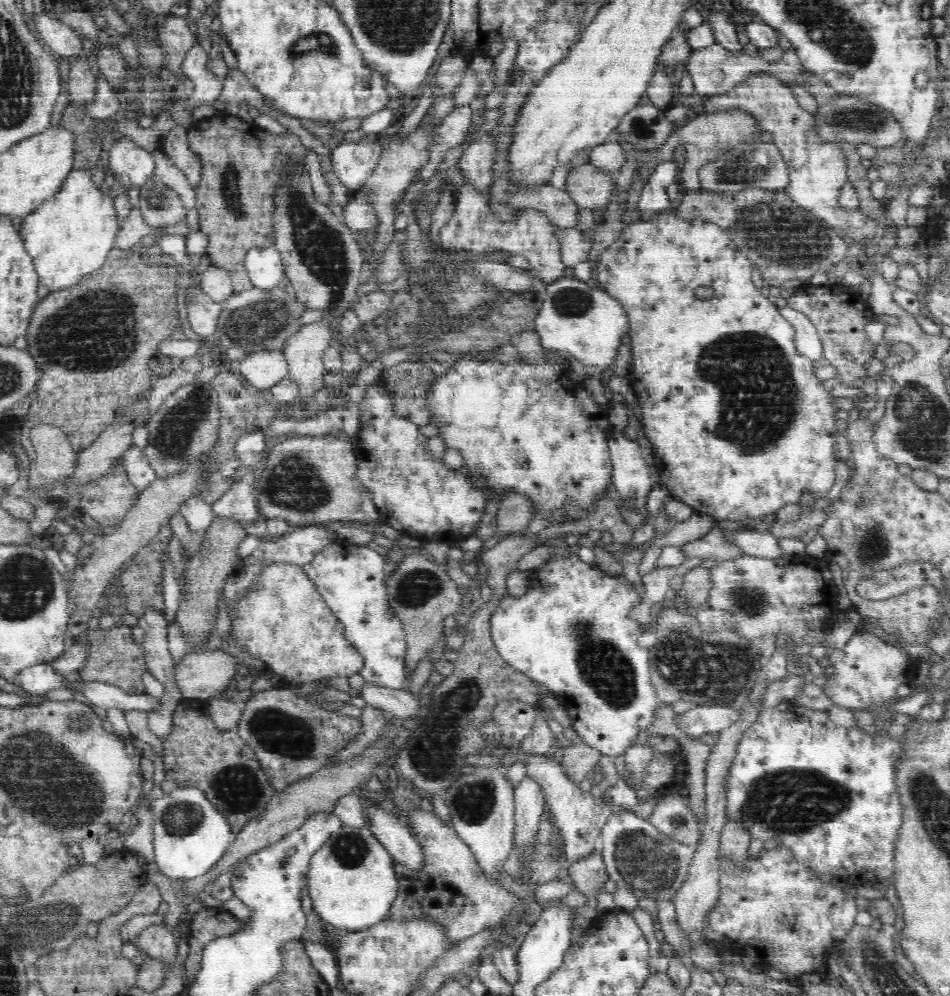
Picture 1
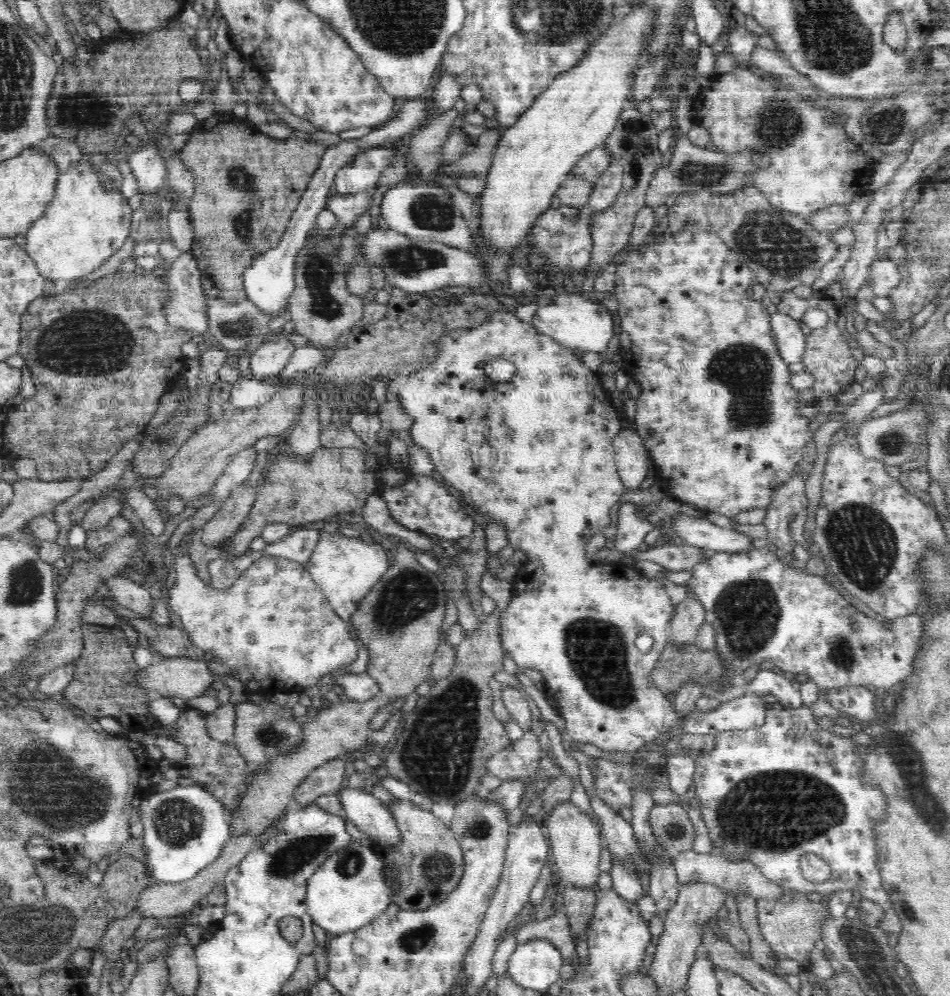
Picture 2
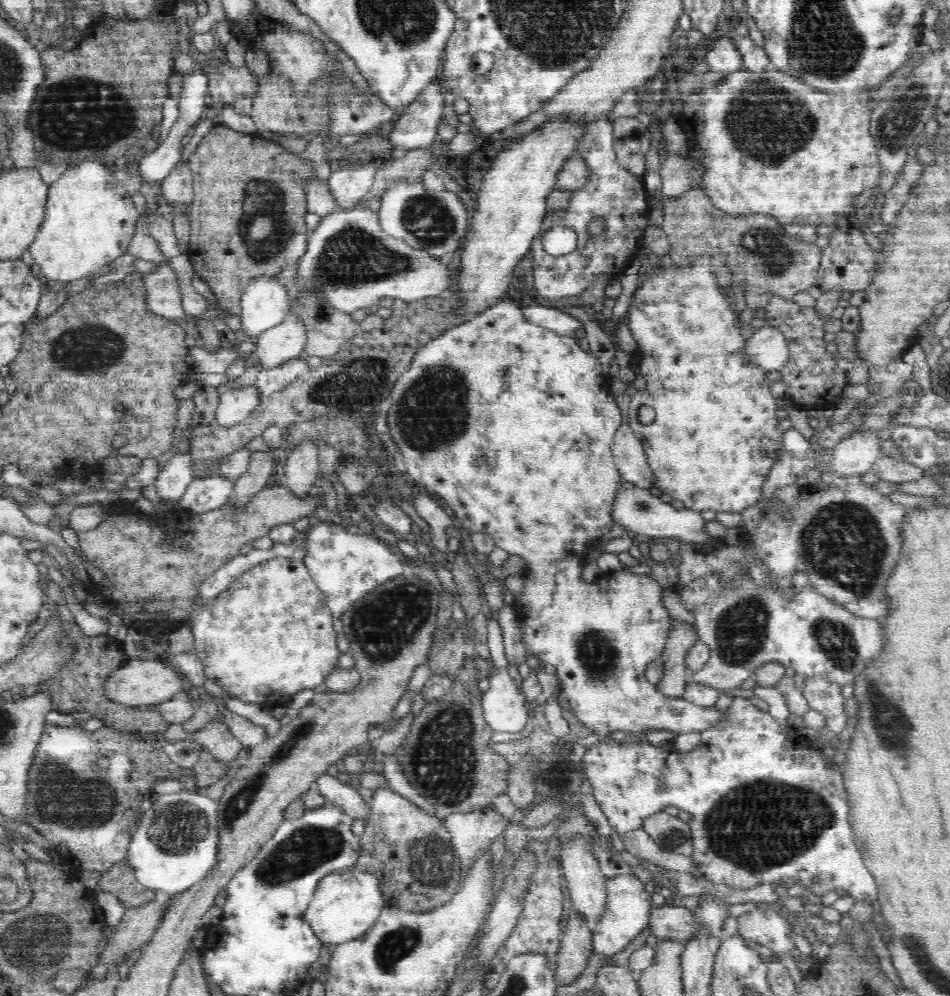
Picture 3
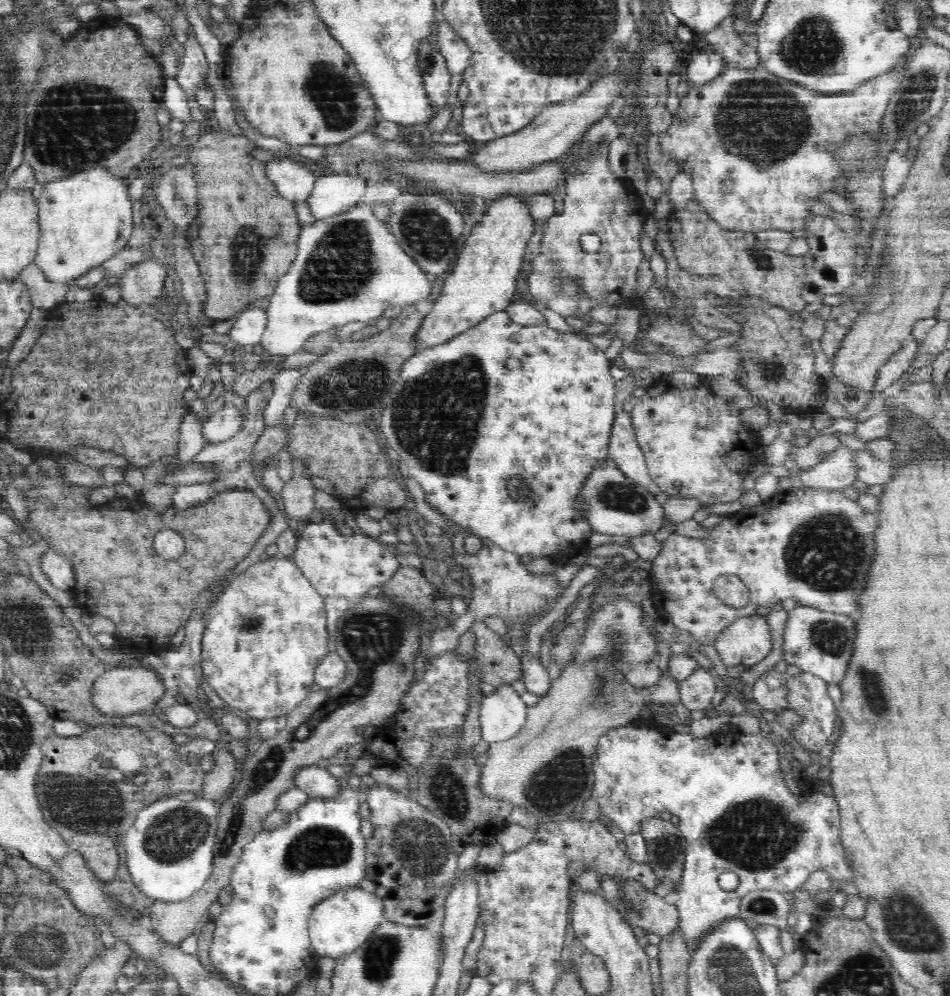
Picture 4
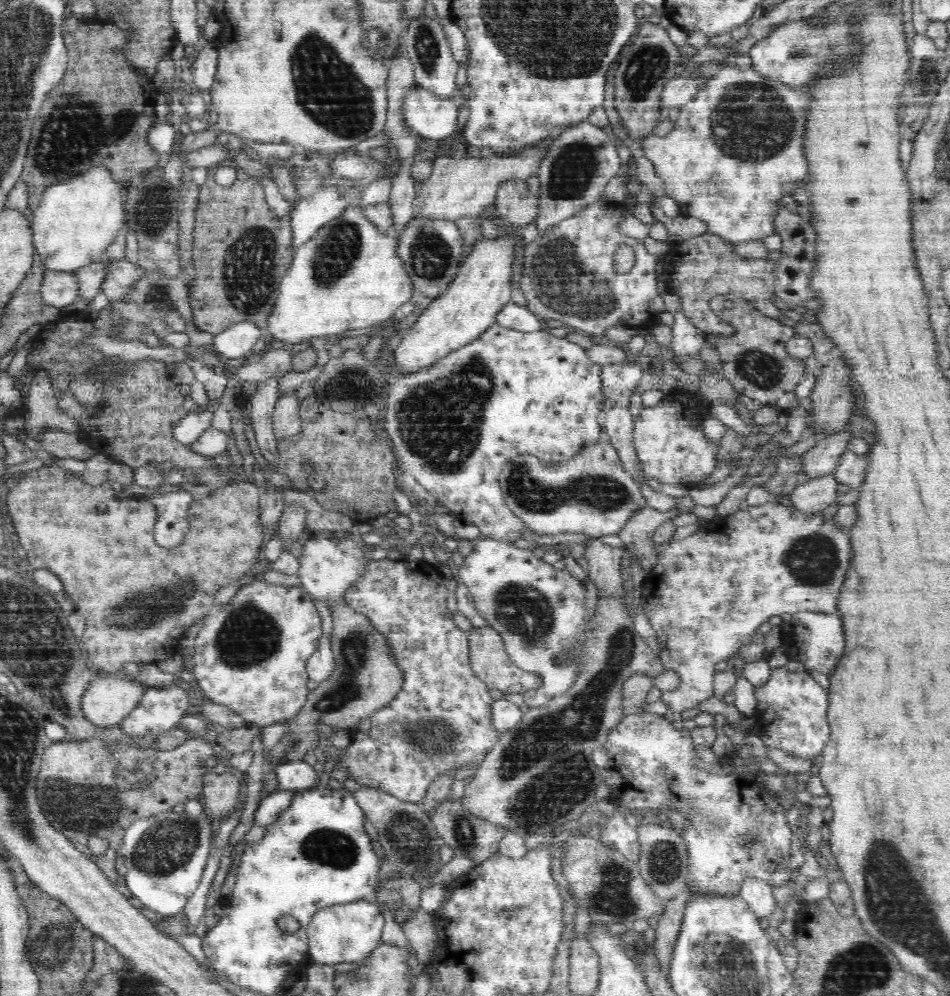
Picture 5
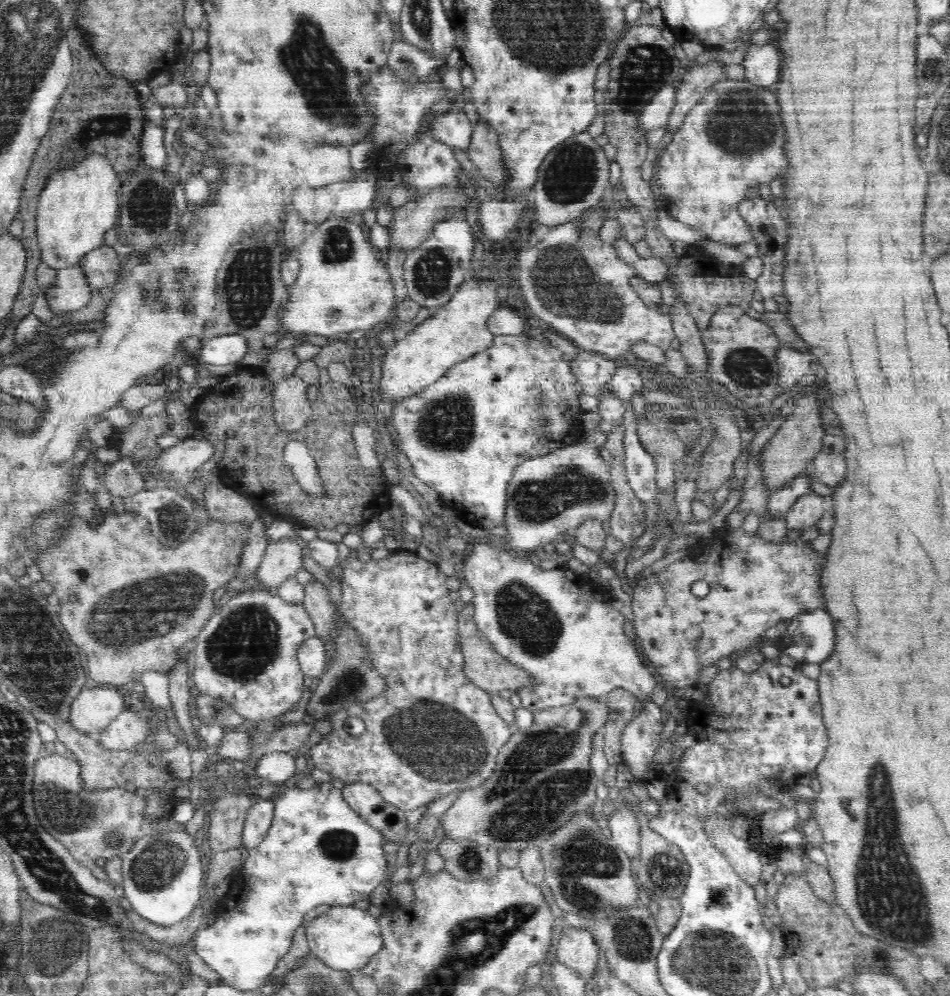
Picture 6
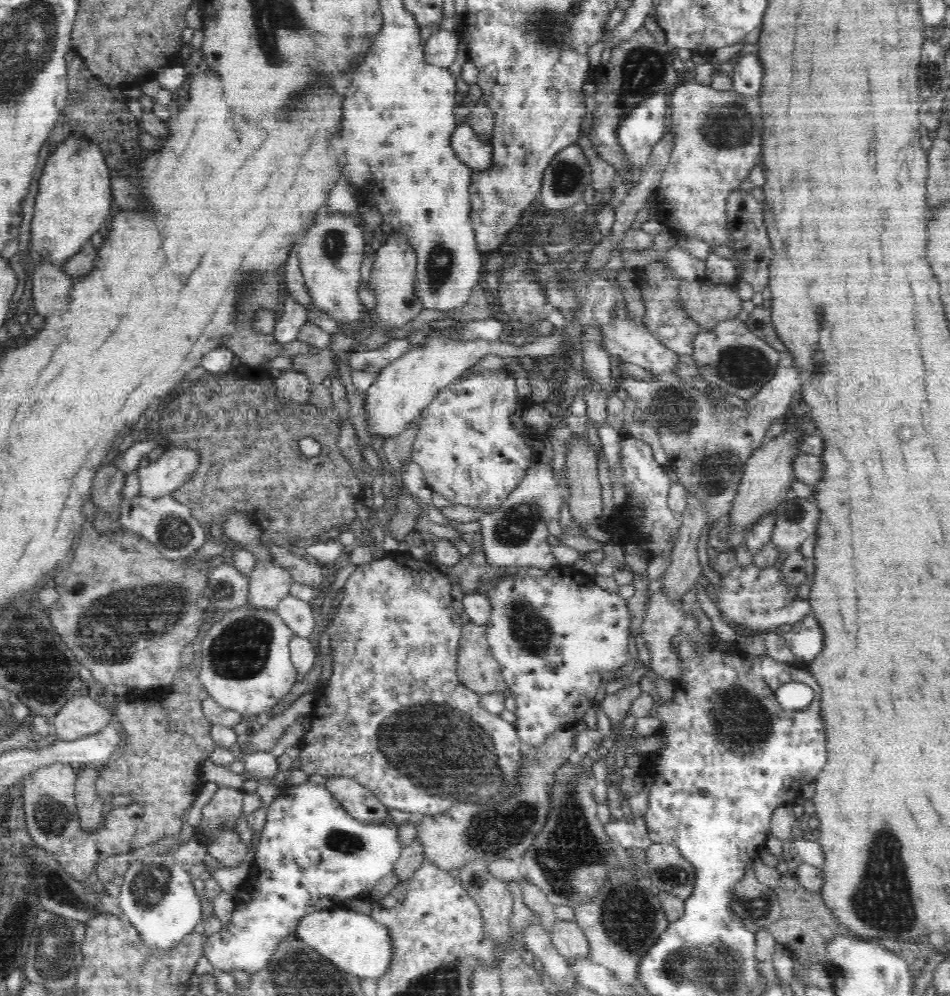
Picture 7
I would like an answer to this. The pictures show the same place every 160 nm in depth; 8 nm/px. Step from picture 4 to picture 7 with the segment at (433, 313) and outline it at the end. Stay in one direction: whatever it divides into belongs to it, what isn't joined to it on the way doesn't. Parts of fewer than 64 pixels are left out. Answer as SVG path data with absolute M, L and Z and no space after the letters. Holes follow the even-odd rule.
M555 329L548 336L538 335L533 343L524 341L510 343L504 341L503 338L490 341L478 337L478 342L458 344L458 342L434 338L422 348L414 348L414 350L410 348L395 360L390 361L386 368L382 368L382 372L379 372L375 381L366 390L363 406L366 411L365 421L368 424L368 434L384 442L386 438L394 438L400 432L408 430L410 420L418 417L421 410L427 408L427 405L434 400L434 396L438 396L438 392L444 386L456 381L486 354L496 354L506 359L510 357L537 359L542 356L548 358L558 353L568 352L568 341L564 331Z

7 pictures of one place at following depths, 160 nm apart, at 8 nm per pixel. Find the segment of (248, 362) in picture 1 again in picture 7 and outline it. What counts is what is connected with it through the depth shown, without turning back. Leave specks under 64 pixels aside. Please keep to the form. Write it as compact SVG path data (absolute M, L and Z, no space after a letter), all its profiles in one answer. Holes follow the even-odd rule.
M343 212L328 213L322 216L322 220L316 218L314 226L306 232L298 248L300 271L314 307L342 324L356 320L366 321L368 318L368 313L362 314L362 304L356 296L358 286L363 284L360 264L363 262L364 246L362 230L354 223L353 216Z

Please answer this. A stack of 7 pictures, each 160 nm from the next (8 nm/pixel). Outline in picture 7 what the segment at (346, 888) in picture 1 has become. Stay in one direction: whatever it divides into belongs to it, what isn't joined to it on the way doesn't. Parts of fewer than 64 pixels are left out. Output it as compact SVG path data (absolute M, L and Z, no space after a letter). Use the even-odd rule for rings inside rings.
M337 907L310 913L300 920L295 933L319 955L360 979L378 979L391 962L390 935L387 934L387 928L370 915L349 908Z

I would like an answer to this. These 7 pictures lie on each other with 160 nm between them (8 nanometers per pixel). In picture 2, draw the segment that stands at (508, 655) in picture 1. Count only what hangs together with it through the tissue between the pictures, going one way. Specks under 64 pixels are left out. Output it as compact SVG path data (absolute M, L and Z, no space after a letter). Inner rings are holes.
M498 311L496 314L492 314L492 318L488 322L474 330L452 332L450 336L442 338L437 358L430 366L410 375L405 385L398 391L397 397L404 413L410 419L414 419L409 428L409 440L428 453L430 462L434 466L433 471L437 472L442 480L446 480L448 484L457 488L464 499L469 501L469 504L473 504L473 508L477 508L479 518L484 519L487 523L501 522L507 532L508 545L526 553L528 568L518 567L515 580L512 582L511 600L506 610L501 612L500 640L520 669L527 671L529 668L536 668L542 672L542 682L545 684L546 693L549 698L552 698L551 702L555 709L562 710L559 714L565 720L565 728L571 740L590 742L604 752L629 752L634 756L644 742L651 742L658 734L666 732L671 727L684 728L684 734L708 735L729 730L748 730L756 728L764 722L768 705L762 701L764 696L755 693L747 693L740 698L724 702L712 712L699 714L698 709L695 709L686 719L675 716L674 703L668 701L662 693L659 693L658 696L624 696L624 694L644 694L644 688L652 686L651 680L642 680L642 678L651 678L653 668L670 643L669 623L676 607L672 605L670 595L664 589L662 582L646 577L635 566L625 566L620 561L604 563L599 559L593 563L598 564L598 572L602 572L602 574L586 574L590 570L588 559L584 554L586 543L593 535L610 526L610 510L620 500L622 494L628 490L618 474L612 444L612 440L622 430L619 410L612 404L611 396L602 387L599 374L585 366L582 359L576 358L573 349L564 347L549 336L543 335L531 322L523 322L511 312ZM493 358L505 358L514 363L516 374L512 380L496 382L485 373L484 366ZM640 635L648 635L654 639L654 646L646 654L640 652L635 646L635 640Z

